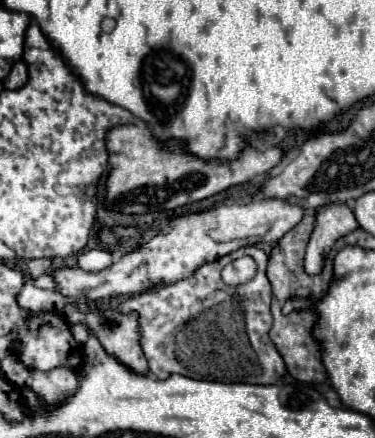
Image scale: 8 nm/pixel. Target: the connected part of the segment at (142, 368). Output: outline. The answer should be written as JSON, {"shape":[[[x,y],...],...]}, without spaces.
{"shape":[[[71,304],[65,306],[65,318],[69,322],[85,322],[107,354],[119,364],[127,366],[135,374],[149,374],[147,360],[139,348],[139,326],[135,314],[119,314],[115,308],[103,310],[103,316],[81,314]]]}

